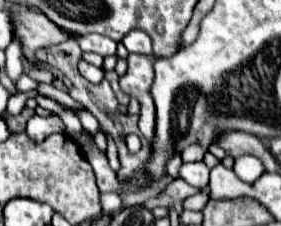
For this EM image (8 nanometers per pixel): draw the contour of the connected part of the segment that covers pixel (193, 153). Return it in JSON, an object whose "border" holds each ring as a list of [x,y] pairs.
{"border":[[[189,145],[181,153],[183,161],[203,161],[203,155],[205,155],[205,149],[201,145]]]}

